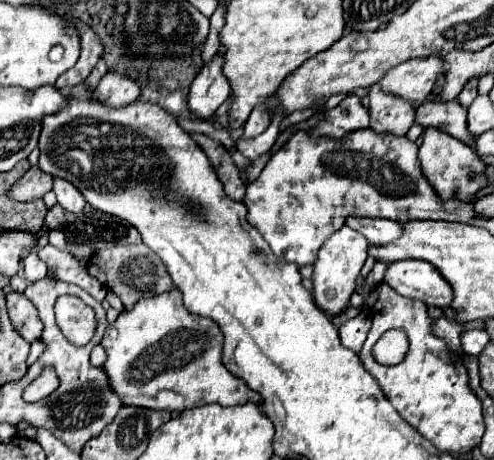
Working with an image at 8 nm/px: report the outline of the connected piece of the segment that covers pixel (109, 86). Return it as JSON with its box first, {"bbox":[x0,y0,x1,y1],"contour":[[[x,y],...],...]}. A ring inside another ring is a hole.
{"bbox":[92,71,140,107],"contour":[[[108,71],[94,89],[92,97],[108,107],[124,107],[140,97],[140,83],[122,73]]]}

